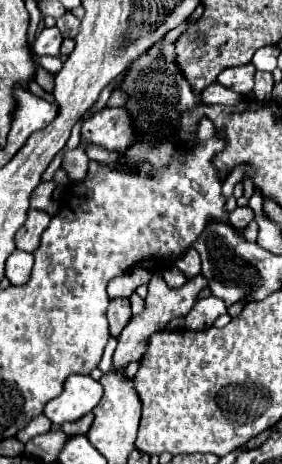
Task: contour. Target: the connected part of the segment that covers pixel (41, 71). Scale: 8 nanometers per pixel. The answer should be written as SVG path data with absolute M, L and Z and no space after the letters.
M36 66L35 81L48 93L52 93L54 89L54 77L42 66Z

